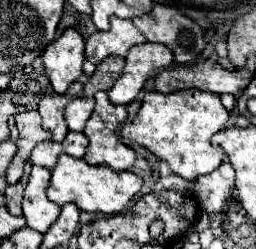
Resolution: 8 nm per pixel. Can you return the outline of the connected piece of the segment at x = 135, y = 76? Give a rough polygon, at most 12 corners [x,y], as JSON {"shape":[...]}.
{"shape":[[165,45],[131,47],[121,77],[107,93],[129,105],[155,69],[173,65]]}

